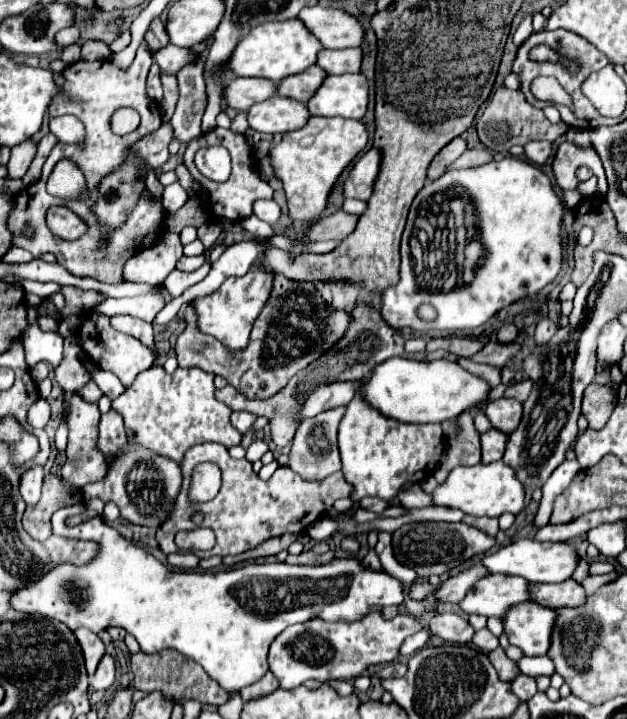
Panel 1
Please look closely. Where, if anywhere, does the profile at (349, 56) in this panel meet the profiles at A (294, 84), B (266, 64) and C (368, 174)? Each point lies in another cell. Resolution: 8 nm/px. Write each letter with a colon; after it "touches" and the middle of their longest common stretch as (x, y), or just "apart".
A: touches (323, 68)
B: touches (318, 55)
C: apart

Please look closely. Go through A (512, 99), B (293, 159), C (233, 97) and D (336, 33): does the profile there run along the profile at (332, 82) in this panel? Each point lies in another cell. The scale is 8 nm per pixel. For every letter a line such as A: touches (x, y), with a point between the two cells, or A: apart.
A: apart
B: touches (335, 116)
C: apart
D: apart

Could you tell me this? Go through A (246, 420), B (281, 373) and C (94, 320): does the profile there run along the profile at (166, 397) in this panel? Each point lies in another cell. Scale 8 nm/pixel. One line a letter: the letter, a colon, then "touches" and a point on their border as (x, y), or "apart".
A: touches (232, 424)
B: touches (200, 368)
C: touches (138, 374)

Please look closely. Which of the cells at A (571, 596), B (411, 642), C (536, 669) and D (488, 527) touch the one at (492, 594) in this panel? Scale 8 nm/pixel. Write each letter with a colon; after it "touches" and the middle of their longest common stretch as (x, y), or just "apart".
A: touches (530, 591)
B: apart
C: apart
D: apart

